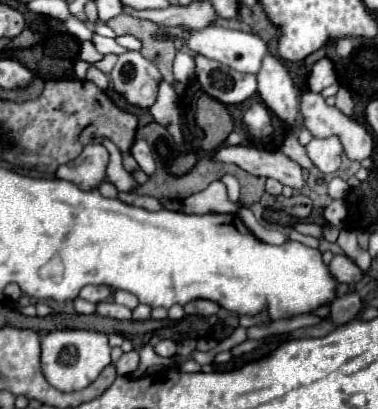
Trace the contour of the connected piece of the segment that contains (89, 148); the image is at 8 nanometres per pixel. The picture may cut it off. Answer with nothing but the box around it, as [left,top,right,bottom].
[56,143,110,189]

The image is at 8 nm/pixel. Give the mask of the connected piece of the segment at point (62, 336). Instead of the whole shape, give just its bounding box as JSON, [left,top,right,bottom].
[42,329,110,393]

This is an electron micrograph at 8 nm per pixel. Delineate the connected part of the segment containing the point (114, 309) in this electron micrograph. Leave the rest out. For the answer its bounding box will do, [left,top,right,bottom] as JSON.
[96,303,132,319]

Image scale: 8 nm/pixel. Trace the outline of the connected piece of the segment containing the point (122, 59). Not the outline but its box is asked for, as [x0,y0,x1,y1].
[110,51,162,107]

